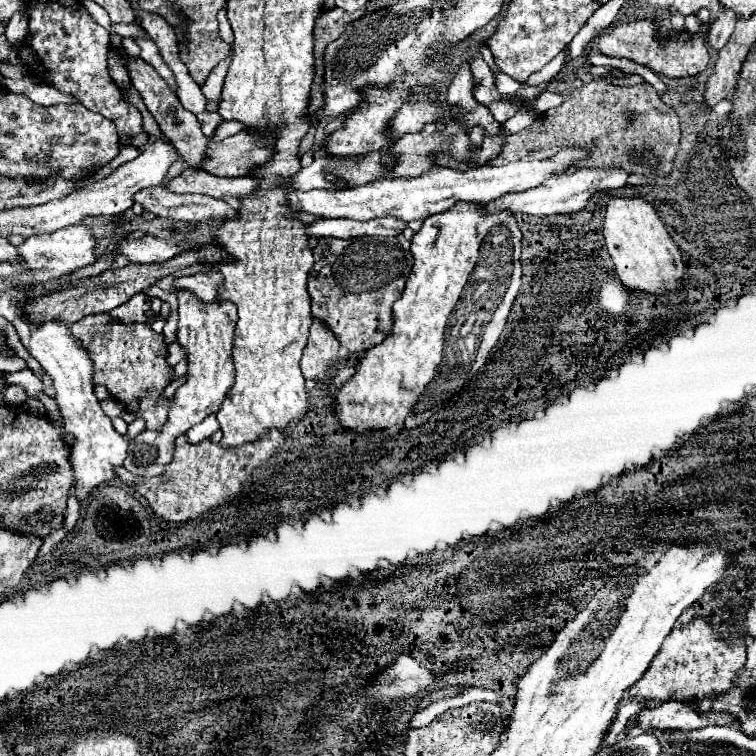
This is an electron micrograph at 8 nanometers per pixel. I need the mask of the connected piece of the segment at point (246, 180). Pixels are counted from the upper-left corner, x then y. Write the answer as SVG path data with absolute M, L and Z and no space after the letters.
M184 170L178 178L168 184L168 190L178 194L206 194L212 198L224 196L248 196L256 188L256 178L240 176L240 178L216 178L214 174L204 174L202 170Z

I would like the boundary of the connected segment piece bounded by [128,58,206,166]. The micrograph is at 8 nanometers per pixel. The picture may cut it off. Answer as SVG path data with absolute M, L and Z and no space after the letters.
M128 58L128 70L130 70L130 78L132 78L132 86L142 94L146 108L152 112L152 116L156 118L162 134L176 146L176 150L182 154L182 158L190 164L196 166L196 162L200 162L200 158L204 158L204 146L206 146L206 136L200 130L200 124L196 120L196 116L188 110L184 110L184 106L180 104L178 96L172 92L172 88L158 76L158 72L146 64L142 58L134 60Z

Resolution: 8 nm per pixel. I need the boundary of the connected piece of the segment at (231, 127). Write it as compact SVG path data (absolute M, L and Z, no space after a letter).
M232 120L232 122L222 122L218 128L216 128L216 134L210 138L210 140L220 140L220 138L228 138L228 136L232 136L232 134L236 134L236 132L242 132L244 130L244 124L240 124L240 122L236 122L236 120Z

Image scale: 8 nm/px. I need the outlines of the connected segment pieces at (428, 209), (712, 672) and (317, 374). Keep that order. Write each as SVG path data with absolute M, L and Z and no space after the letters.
M568 148L568 150L560 150L554 158L548 158L548 160L528 160L528 162L520 160L520 162L510 162L506 166L484 164L466 172L436 166L418 178L382 178L378 182L344 188L344 190L308 190L308 192L298 190L292 202L300 202L300 210L304 212L312 212L324 218L372 220L382 216L396 216L396 218L402 218L404 222L426 220L432 214L446 212L456 202L488 202L508 192L522 192L522 190L534 188L548 178L562 176L572 166L572 162L582 160L588 154L590 154L588 150Z
M694 618L686 626L676 628L672 630L672 634L668 634L664 646L660 648L660 654L656 654L652 666L644 672L644 678L640 678L640 682L636 682L632 690L628 690L628 696L646 698L650 708L660 706L668 698L678 698L682 702L684 698L694 696L696 698L716 696L732 686L732 680L744 666L744 658L746 644L742 638L716 640L714 630L702 618Z
M314 320L300 362L302 376L306 380L322 380L340 360L340 344L336 342L334 334L320 320Z

